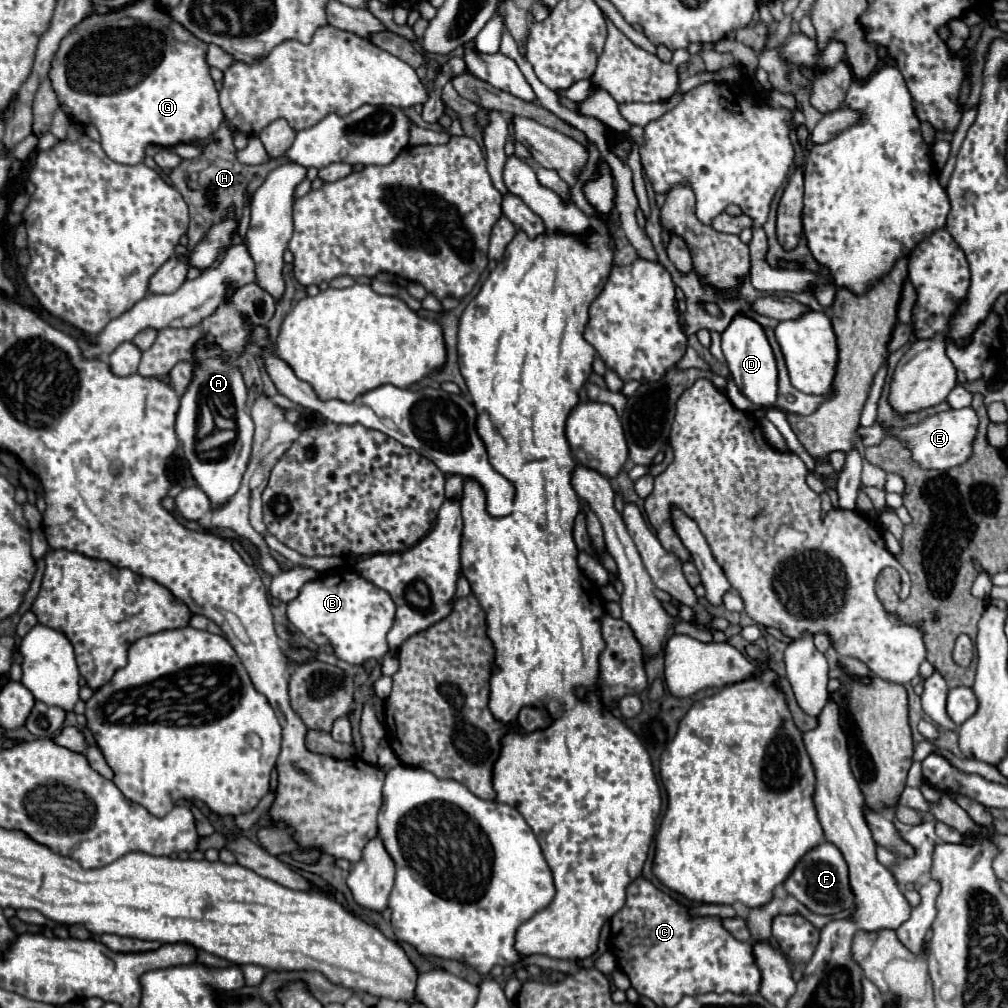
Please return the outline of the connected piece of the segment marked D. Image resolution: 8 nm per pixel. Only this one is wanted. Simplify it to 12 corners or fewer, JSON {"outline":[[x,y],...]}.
{"outline":[[736,316],[722,352],[740,392],[776,406],[778,372],[762,326]]}

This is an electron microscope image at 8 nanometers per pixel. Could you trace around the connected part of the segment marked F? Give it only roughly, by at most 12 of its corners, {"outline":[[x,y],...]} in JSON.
{"outline":[[830,842],[812,848],[784,882],[814,914],[854,904],[846,860]]}

